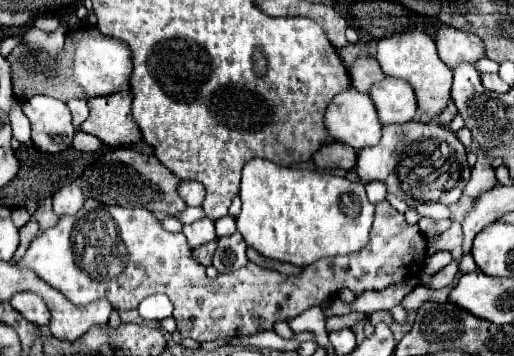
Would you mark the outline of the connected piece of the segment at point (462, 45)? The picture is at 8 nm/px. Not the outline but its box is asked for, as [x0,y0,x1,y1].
[434,25,484,69]

